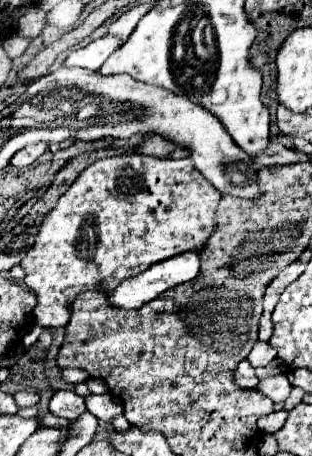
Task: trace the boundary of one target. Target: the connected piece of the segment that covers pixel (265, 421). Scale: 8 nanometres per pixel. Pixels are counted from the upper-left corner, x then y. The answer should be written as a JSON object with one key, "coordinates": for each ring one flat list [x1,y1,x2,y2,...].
{"coordinates":[[274,411,270,415,264,415,258,419,258,431,262,435,270,435,274,431,278,431,282,425,284,425,284,419,288,417,286,411]]}

